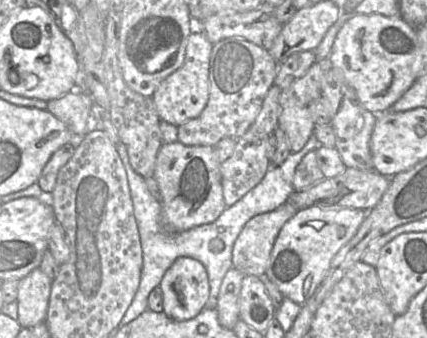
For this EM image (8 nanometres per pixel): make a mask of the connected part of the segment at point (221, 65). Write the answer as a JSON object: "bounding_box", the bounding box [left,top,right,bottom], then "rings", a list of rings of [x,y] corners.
{"bounding_box":[178,37,278,146],"rings":[[[230,37],[213,44],[209,62],[209,99],[201,114],[178,126],[178,141],[187,146],[214,146],[223,138],[238,139],[255,121],[269,88],[275,84],[278,64],[269,50],[244,38]]]}

